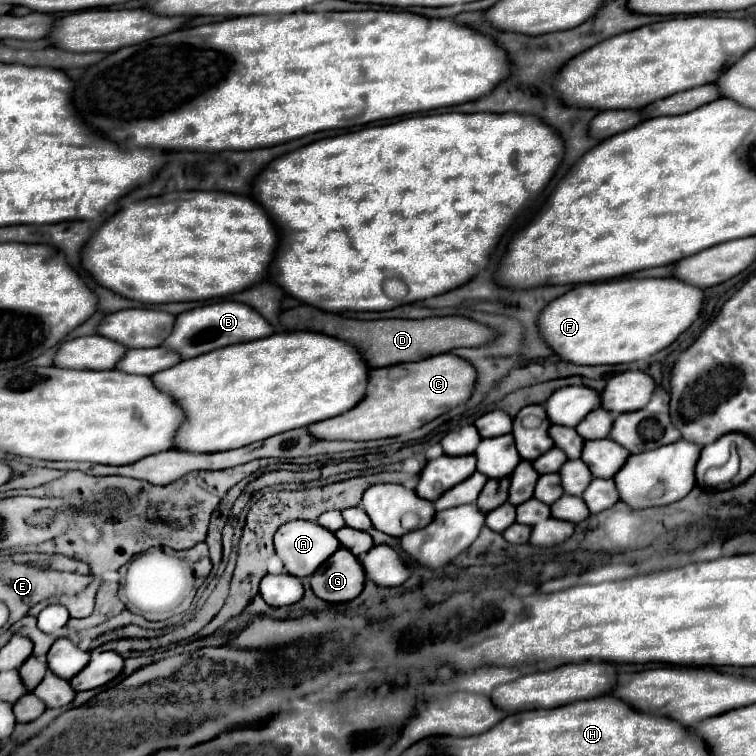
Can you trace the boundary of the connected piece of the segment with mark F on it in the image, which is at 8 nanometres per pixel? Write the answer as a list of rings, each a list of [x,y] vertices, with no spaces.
[[[673,278],[581,284],[545,306],[537,326],[549,348],[571,364],[627,364],[667,348],[699,316],[703,290]]]

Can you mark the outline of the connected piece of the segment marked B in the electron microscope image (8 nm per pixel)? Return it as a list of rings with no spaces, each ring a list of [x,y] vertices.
[[[223,300],[223,302],[213,302],[207,306],[199,306],[199,308],[181,312],[177,316],[177,324],[173,326],[173,332],[165,338],[165,344],[161,344],[161,346],[177,352],[185,360],[185,358],[195,358],[205,352],[223,348],[223,346],[267,338],[273,332],[275,332],[275,328],[251,306],[241,304],[241,302]]]

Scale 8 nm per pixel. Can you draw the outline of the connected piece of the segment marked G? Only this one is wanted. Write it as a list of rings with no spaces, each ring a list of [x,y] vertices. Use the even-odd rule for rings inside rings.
[[[339,548],[311,576],[311,588],[317,598],[339,604],[357,598],[365,584],[361,562],[345,548]]]

